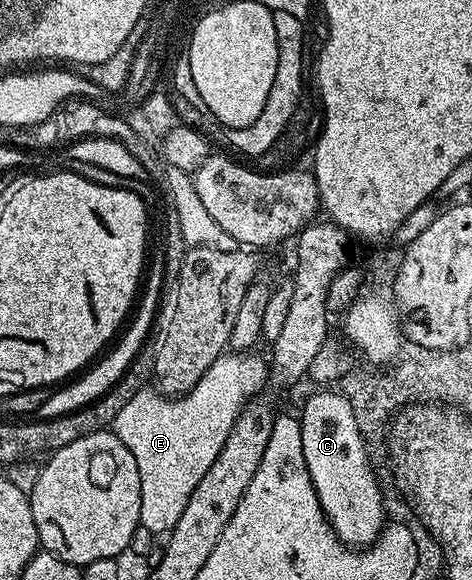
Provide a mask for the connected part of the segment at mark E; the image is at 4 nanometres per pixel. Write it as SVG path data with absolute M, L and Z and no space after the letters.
M224 352L186 394L166 396L146 387L114 417L111 430L133 454L141 478L140 526L152 534L163 535L175 527L198 482L225 445L244 404L256 396L268 379L266 360L255 354Z

